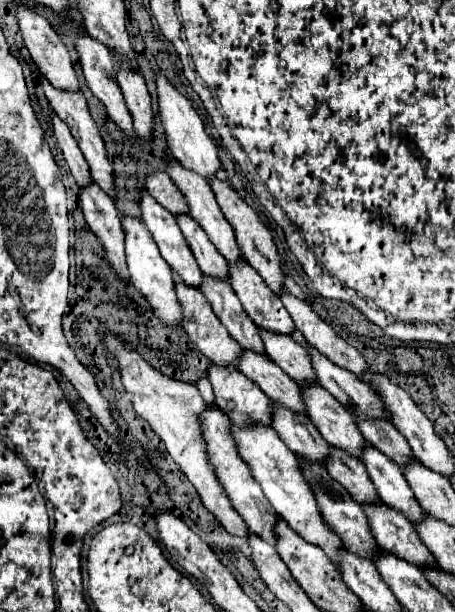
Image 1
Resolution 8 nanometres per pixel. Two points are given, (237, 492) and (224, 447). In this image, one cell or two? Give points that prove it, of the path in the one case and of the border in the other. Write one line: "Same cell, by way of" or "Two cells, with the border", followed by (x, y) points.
Same cell, by way of (238, 491)

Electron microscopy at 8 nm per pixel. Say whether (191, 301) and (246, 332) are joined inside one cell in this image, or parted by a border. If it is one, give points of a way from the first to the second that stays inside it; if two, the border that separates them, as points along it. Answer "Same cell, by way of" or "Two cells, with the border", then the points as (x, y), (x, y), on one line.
Two cells, with the border (200, 289), (209, 301), (209, 304), (211, 304), (213, 312), (221, 321), (221, 324), (225, 326), (229, 334), (238, 341), (242, 348)

